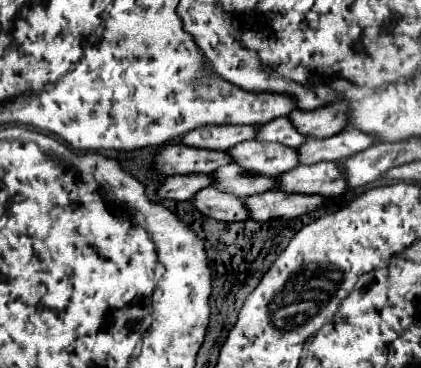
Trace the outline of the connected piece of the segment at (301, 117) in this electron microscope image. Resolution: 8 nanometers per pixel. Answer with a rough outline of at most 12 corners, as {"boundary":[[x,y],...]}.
{"boundary":[[348,101],[288,119],[306,137],[326,139],[348,125]]}

